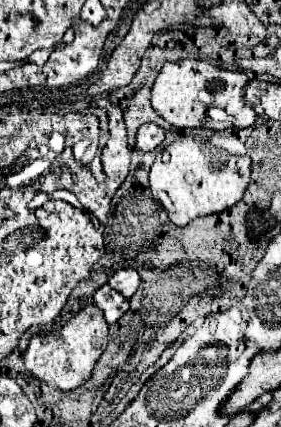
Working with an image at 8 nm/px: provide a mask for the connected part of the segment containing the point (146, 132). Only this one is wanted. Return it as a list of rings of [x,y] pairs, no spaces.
[[[142,124],[136,134],[136,148],[142,152],[150,152],[164,142],[164,130],[156,124]]]

